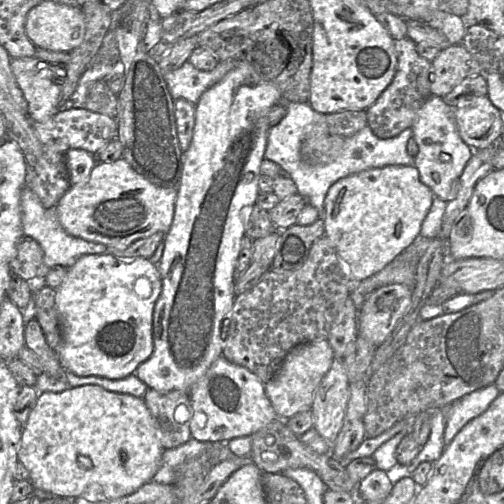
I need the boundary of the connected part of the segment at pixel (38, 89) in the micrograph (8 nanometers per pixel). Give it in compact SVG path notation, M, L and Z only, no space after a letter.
M35 57L11 58L11 70L27 101L27 116L33 122L44 122L61 109L61 89L65 78L63 64L51 64Z

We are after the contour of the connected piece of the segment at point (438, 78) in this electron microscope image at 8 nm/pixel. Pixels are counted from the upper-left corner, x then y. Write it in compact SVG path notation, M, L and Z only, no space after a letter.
M462 43L440 50L430 64L430 90L439 97L447 95L465 78L483 73L481 65Z

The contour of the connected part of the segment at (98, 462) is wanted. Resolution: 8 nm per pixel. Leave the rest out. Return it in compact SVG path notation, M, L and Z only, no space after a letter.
M87 384L68 387L61 392L39 392L23 427L18 461L28 470L29 481L37 493L61 498L83 496L90 500L114 500L152 481L163 452L155 421L143 398Z

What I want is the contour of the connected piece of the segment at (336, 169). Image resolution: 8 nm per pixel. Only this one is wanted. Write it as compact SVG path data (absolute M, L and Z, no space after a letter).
M308 102L289 103L285 116L271 126L264 158L277 163L291 176L298 193L323 213L325 196L338 180L361 171L390 165L414 165L414 157L407 152L411 128L393 138L377 137L367 125L350 137L332 136L327 128L326 114L314 111Z

